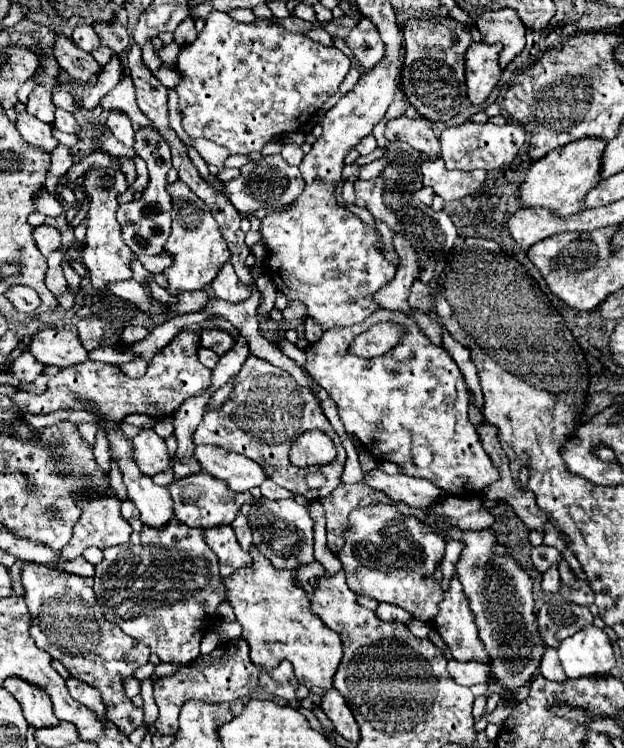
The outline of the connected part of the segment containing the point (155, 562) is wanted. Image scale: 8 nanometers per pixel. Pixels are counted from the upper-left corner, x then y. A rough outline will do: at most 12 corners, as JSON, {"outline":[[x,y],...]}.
{"outline":[[203,531],[103,551],[95,597],[161,661],[191,663],[225,599]]}

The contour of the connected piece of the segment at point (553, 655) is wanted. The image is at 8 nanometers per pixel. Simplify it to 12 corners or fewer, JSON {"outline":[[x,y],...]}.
{"outline":[[545,649],[541,659],[541,675],[549,681],[563,683],[557,649]]}

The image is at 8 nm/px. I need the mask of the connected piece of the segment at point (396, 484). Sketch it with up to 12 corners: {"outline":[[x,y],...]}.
{"outline":[[379,467],[363,483],[393,501],[421,509],[439,501],[443,491],[431,481],[387,475]]}

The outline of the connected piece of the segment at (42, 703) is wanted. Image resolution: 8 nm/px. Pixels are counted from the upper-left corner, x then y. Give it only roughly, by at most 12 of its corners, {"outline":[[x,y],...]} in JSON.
{"outline":[[19,677],[3,687],[35,729],[59,725],[43,689]]}

